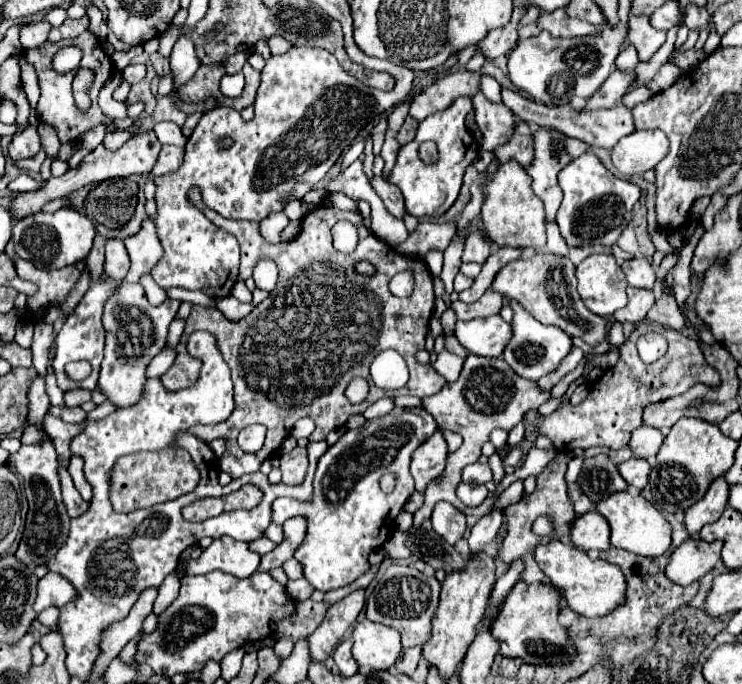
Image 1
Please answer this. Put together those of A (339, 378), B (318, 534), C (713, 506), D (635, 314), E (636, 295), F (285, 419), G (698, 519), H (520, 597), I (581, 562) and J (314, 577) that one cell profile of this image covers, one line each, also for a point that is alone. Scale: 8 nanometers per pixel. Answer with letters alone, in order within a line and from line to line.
A F
B J
C G
D E
H
I

